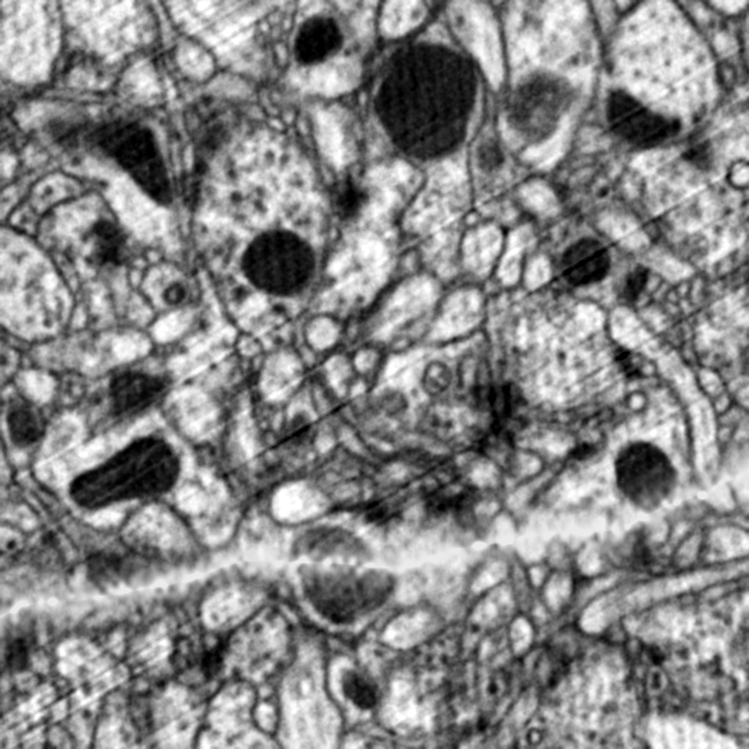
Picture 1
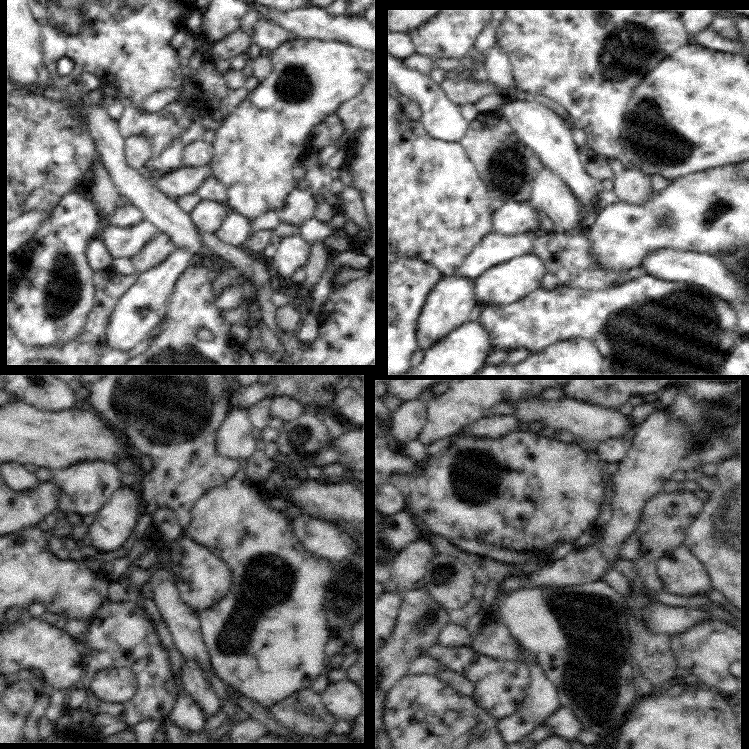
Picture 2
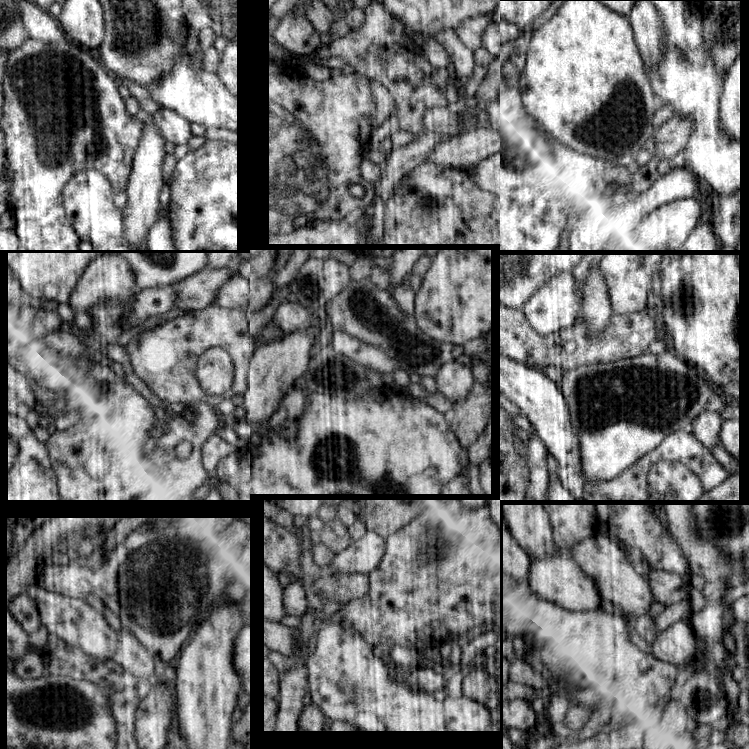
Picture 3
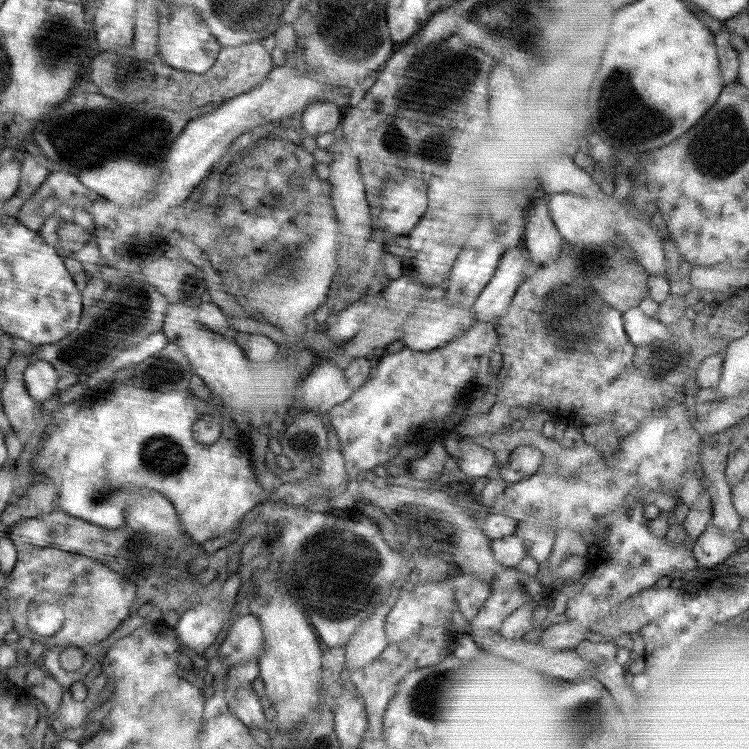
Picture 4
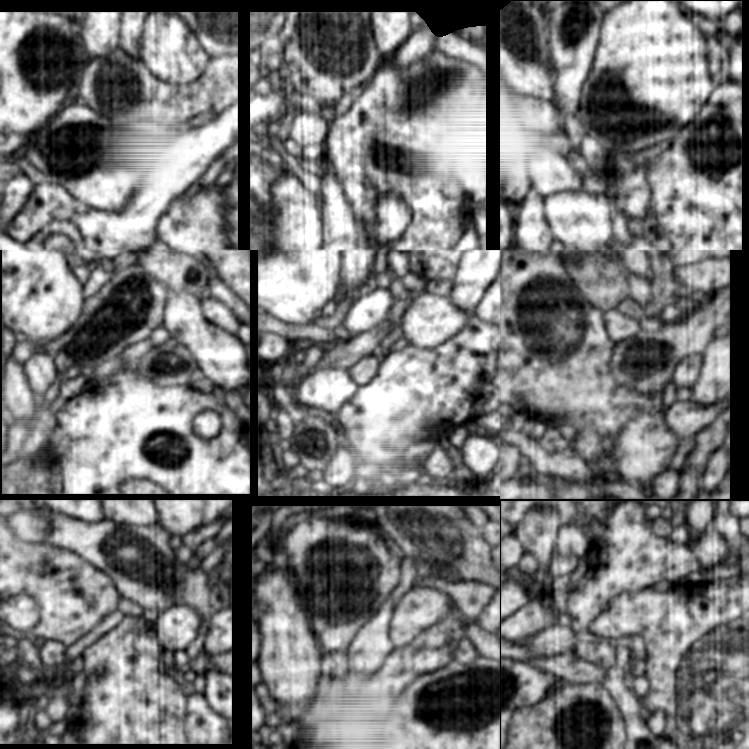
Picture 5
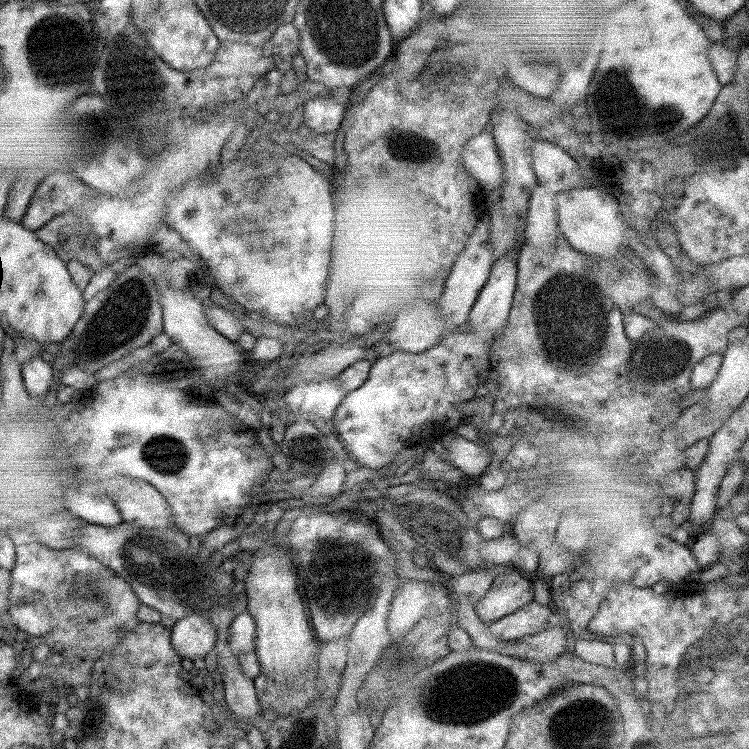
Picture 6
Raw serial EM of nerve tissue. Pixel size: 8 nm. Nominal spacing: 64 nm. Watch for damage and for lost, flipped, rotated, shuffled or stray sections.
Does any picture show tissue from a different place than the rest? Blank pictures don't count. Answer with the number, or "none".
none

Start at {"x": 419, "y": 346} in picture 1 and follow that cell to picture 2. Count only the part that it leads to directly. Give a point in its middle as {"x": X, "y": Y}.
{"x": 354, "y": 329}

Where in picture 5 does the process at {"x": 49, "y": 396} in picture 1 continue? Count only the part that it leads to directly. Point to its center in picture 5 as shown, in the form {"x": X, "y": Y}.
{"x": 40, "y": 370}

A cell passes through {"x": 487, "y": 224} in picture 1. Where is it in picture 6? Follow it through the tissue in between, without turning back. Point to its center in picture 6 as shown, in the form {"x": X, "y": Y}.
{"x": 460, "y": 293}

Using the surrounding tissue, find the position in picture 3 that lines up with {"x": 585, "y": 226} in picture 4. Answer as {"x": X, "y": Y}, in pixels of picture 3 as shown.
{"x": 658, "y": 233}

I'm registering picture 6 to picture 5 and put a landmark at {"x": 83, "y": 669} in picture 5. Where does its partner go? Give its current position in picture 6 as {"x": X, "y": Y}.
{"x": 102, "y": 674}

